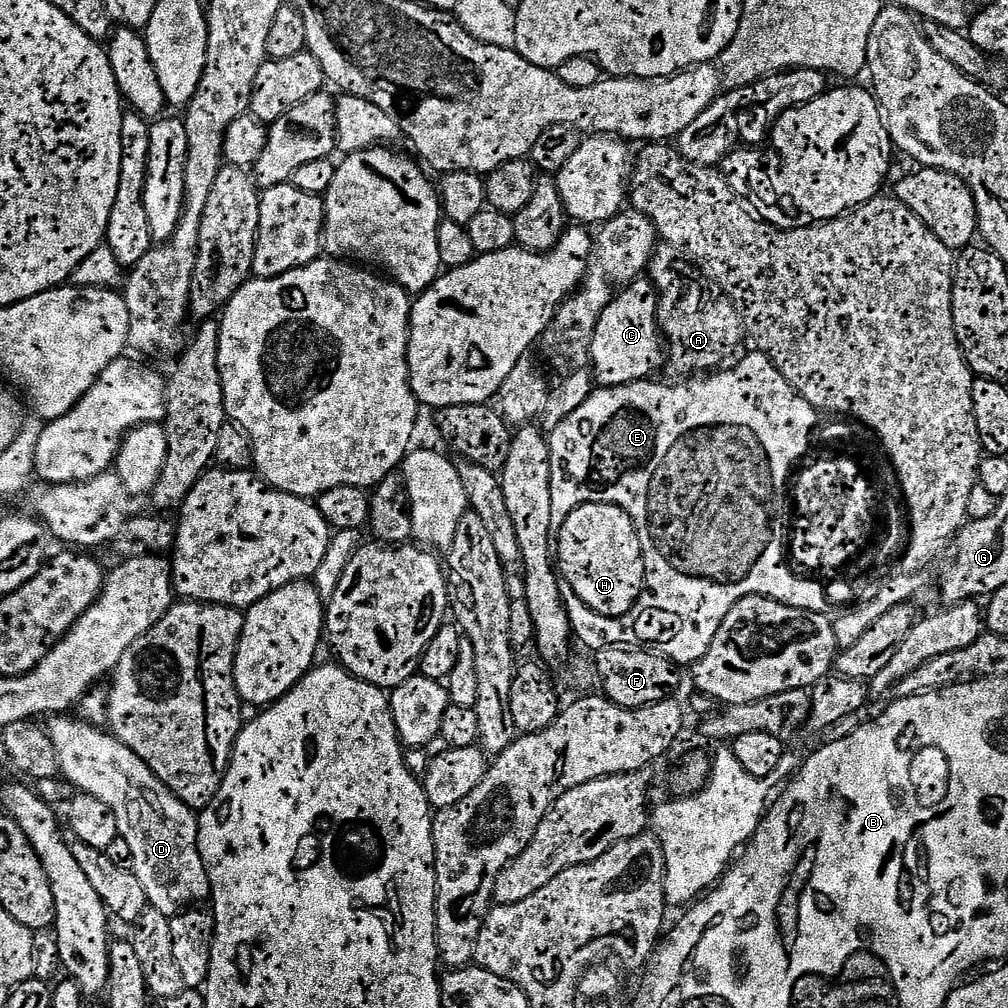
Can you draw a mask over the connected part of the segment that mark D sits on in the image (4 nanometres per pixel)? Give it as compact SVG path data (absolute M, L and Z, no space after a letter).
M54 714L47 719L45 728L54 750L58 753L60 773L63 779L74 784L77 791L90 793L92 797L106 802L114 811L120 836L124 837L131 852L130 869L144 889L149 907L166 914L169 918L187 906L196 906L207 901L212 895L212 887L206 874L206 866L200 857L198 846L198 816L193 809L173 794L153 771L134 754L121 740L105 729L98 729L86 722L72 718L70 714Z

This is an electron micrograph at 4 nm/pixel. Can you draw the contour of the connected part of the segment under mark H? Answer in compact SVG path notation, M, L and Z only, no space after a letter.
M586 503L578 508L575 508L575 510L573 510L571 514L567 516L566 522L564 522L562 525L559 525L557 532L559 532L559 534L556 534L556 565L559 575L561 576L561 579L565 581L567 587L569 584L573 592L578 596L576 598L581 603L587 605L592 612L596 612L600 616L604 616L608 619L619 619L620 617L625 616L625 614L627 614L630 609L635 606L638 598L645 589L644 551L641 548L641 538L636 528L636 523L634 523L630 516L616 504Z

